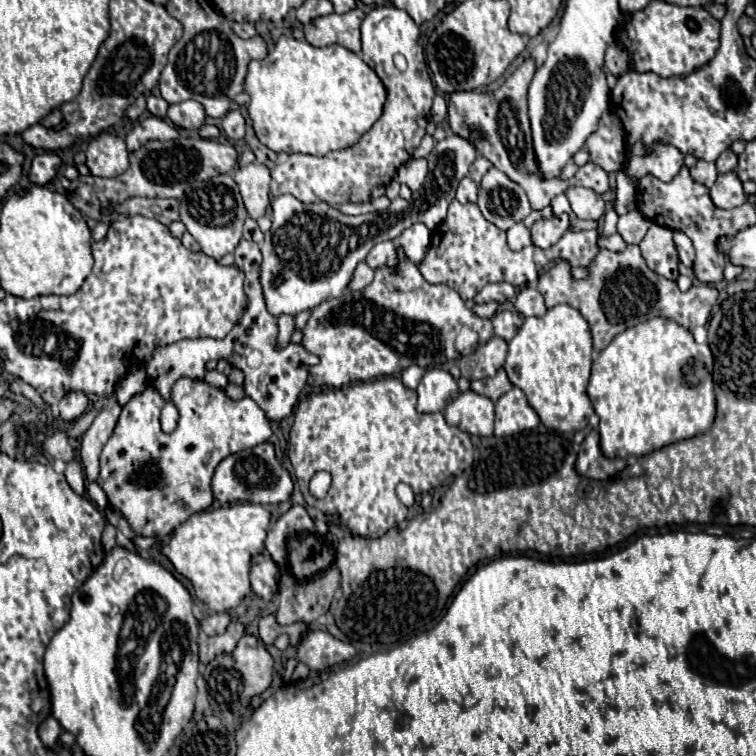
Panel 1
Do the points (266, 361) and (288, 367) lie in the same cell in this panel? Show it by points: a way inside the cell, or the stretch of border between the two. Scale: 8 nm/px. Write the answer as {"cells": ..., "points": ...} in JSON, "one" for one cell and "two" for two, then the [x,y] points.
{"cells":"one","points":[[277,358]]}

